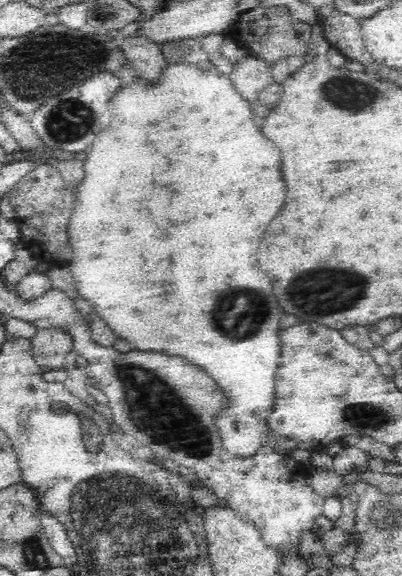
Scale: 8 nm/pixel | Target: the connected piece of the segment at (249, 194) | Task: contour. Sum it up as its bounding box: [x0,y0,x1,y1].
[66,63,285,461]

